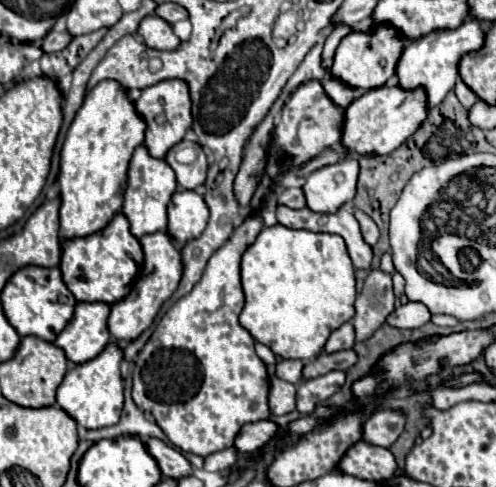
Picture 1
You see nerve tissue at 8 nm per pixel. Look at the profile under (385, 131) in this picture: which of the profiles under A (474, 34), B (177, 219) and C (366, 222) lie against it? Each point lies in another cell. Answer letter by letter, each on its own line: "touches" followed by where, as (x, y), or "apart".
A: touches (414, 90)
B: apart
C: apart

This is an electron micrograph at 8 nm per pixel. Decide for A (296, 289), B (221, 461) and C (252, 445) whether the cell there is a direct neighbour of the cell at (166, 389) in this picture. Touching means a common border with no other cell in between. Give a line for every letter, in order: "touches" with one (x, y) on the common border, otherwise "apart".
A: touches (243, 290)
B: touches (218, 451)
C: touches (247, 423)

